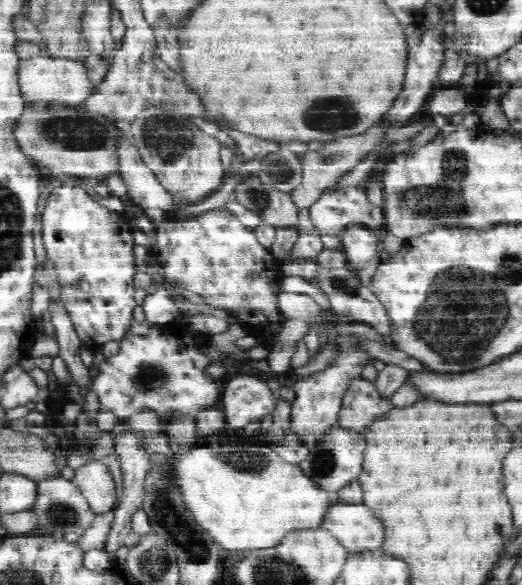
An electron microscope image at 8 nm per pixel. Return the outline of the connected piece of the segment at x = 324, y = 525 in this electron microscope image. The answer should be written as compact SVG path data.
M334 499L322 515L320 528L329 532L349 553L375 551L384 540L382 524L364 504Z

